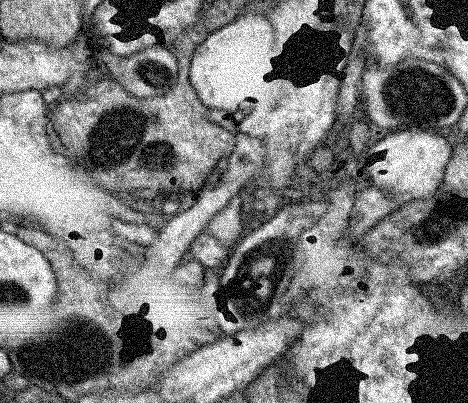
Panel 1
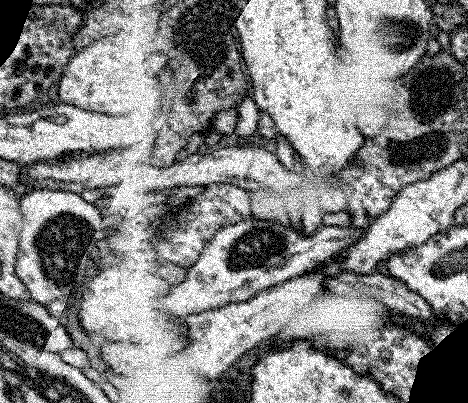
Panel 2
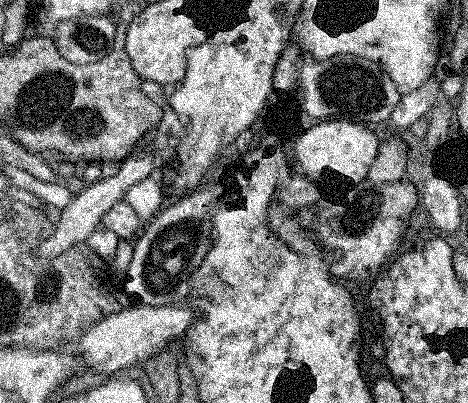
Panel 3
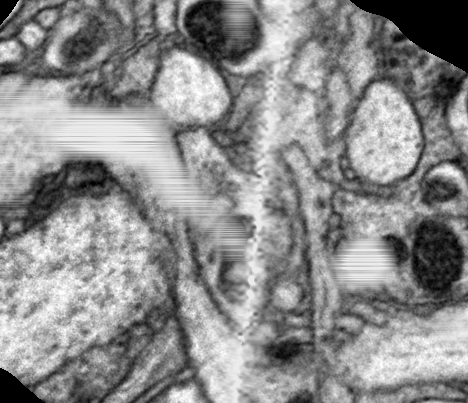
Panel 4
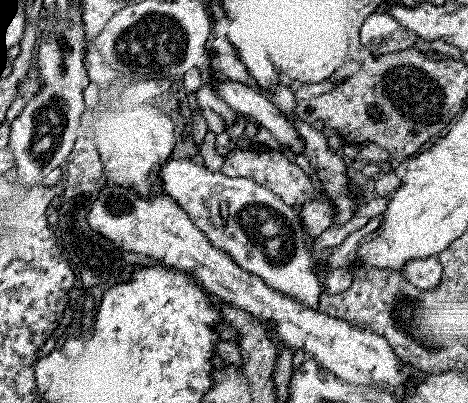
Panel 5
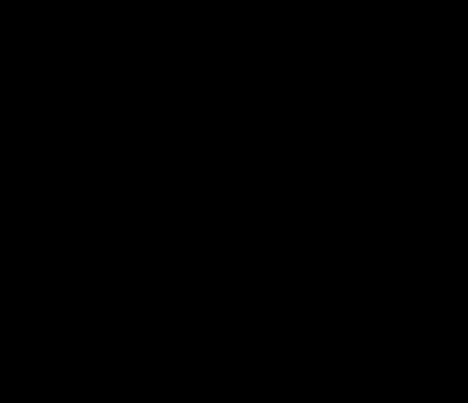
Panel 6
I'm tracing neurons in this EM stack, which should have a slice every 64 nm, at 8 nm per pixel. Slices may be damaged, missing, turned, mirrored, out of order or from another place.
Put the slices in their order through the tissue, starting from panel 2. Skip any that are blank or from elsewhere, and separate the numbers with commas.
2, 5, 4, 1, 3

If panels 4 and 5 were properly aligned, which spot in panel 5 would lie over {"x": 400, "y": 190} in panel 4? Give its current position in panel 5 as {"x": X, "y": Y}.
{"x": 347, "y": 66}

